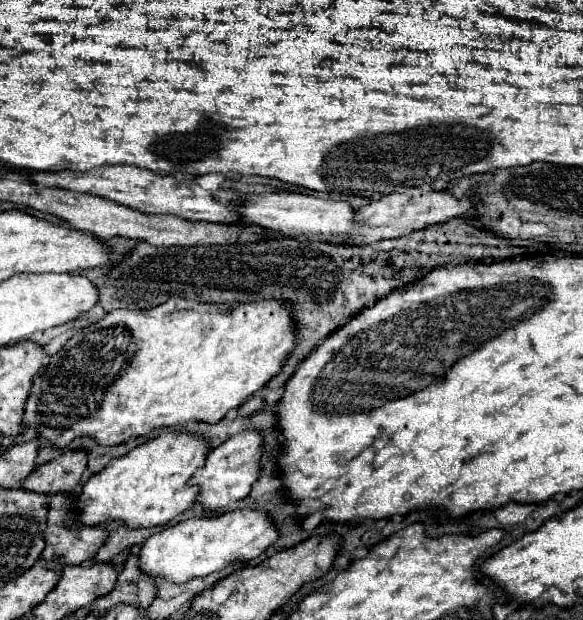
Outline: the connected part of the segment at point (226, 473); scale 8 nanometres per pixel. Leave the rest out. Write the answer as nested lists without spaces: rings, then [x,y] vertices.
[[[245,430],[241,434],[231,436],[221,446],[213,448],[207,456],[205,466],[199,468],[199,472],[195,472],[195,476],[191,480],[191,484],[199,484],[199,488],[201,488],[197,502],[203,504],[205,508],[217,510],[217,508],[227,506],[229,502],[249,496],[253,484],[261,476],[261,456],[263,456],[261,430]]]

